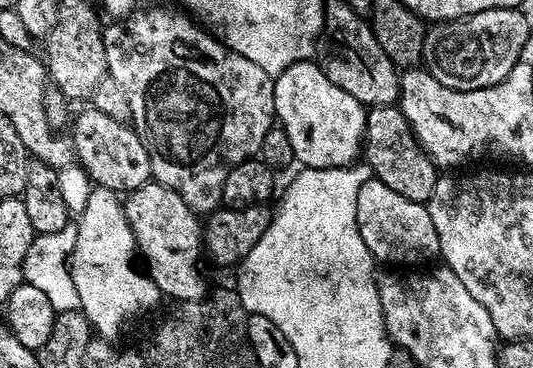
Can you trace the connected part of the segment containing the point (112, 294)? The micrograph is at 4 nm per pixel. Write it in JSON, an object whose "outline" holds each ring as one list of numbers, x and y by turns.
{"outline":[[99,186,84,200,84,213,74,224,76,241,70,257,74,286,83,312,97,337,115,341,127,320,148,312,162,300,158,286,138,263,136,239,124,213,121,197]]}

